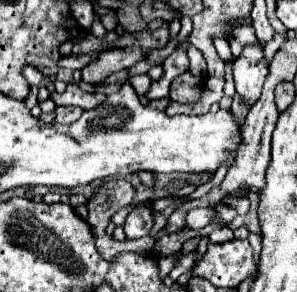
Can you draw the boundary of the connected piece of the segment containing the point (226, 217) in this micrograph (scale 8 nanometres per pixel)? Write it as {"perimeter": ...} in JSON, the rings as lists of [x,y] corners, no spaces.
{"perimeter":[[[217,203],[215,209],[217,209],[217,219],[215,219],[215,221],[221,221],[221,223],[227,223],[227,225],[229,225],[229,223],[237,217],[237,213],[235,213],[233,209],[225,207],[223,203]]]}

